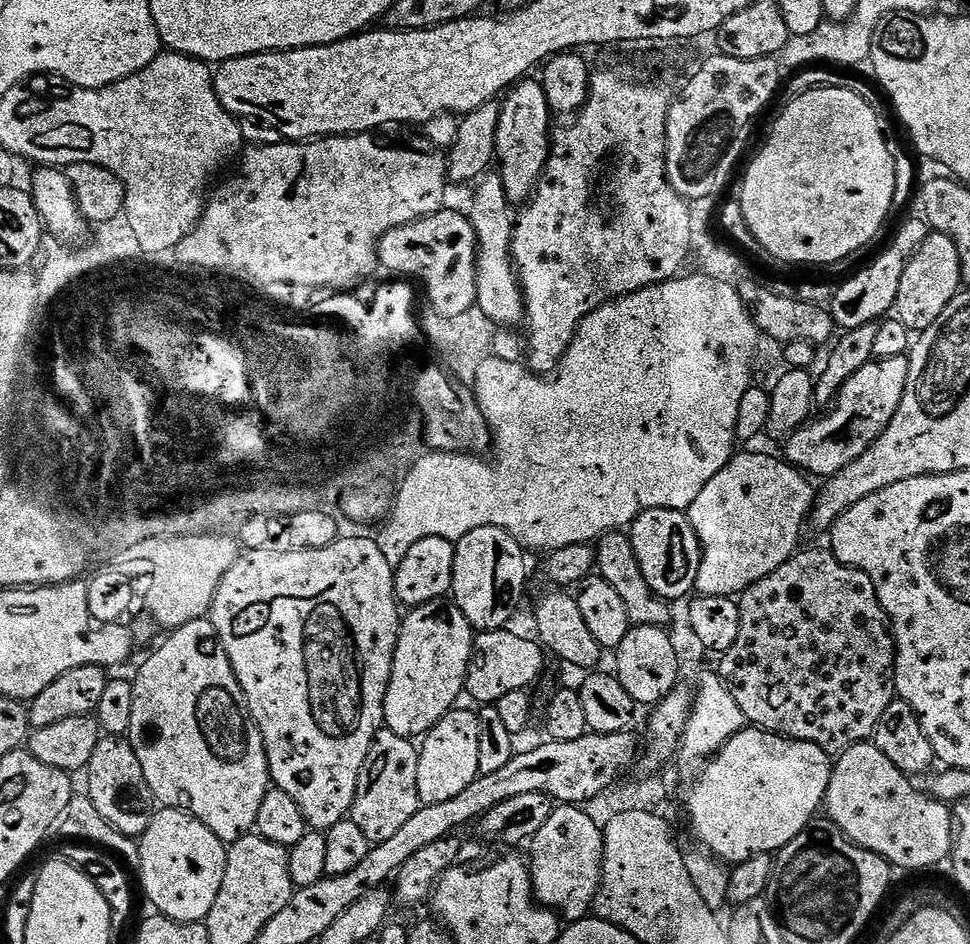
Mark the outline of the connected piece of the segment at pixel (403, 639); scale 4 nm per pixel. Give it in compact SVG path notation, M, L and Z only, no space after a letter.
M447 599L431 600L429 604L422 604L419 608L411 609L403 617L400 637L396 643L396 653L384 703L384 727L402 738L415 741L417 738L427 736L428 731L447 712L453 711L458 704L456 699L465 695L473 639L474 629L470 626L466 614L462 614L462 610L458 610L458 606L454 602L449 602Z

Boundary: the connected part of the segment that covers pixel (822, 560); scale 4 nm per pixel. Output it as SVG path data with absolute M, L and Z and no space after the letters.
M812 548L809 552L797 551L774 574L766 574L758 582L754 582L738 597L740 606L740 625L738 638L734 646L723 653L724 660L718 665L718 671L724 683L728 685L730 694L734 694L734 702L742 706L742 714L749 725L763 728L765 732L774 732L778 736L787 736L789 740L805 740L817 744L823 752L839 754L845 752L850 746L863 744L872 740L874 730L878 726L878 718L886 711L886 706L897 699L896 694L896 638L892 635L888 615L884 613L883 606L878 602L878 594L874 590L874 582L862 570L846 566L838 562L838 558L830 550L819 552Z

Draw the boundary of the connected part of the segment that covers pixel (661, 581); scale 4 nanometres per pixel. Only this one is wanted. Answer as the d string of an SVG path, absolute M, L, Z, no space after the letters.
M669 508L646 510L630 526L630 535L642 578L646 578L647 585L656 596L675 602L683 596L693 595L698 566L702 562L702 550L698 534L684 512Z

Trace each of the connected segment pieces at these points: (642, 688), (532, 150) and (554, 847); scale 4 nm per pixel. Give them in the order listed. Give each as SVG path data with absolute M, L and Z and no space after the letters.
M632 626L629 627L626 638L622 638L622 642L614 650L614 675L622 682L622 686L626 686L626 694L630 694L637 705L655 706L681 683L680 656L676 653L675 642L666 633L664 628Z
M525 78L507 89L500 104L496 131L494 160L495 163L500 163L498 171L502 178L502 186L506 186L506 198L516 206L531 200L536 185L540 183L540 176L548 161L550 129L554 120L553 110L546 98L546 90L539 79L532 79Z
M574 804L553 807L550 818L546 818L542 830L538 830L538 834L530 841L532 894L536 897L537 904L551 908L564 922L585 919L593 911L600 889L600 879L604 873L604 830L599 823L596 825L596 820L590 813L584 811L588 810Z

